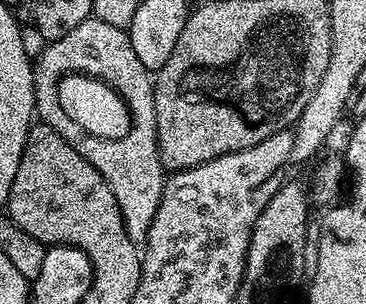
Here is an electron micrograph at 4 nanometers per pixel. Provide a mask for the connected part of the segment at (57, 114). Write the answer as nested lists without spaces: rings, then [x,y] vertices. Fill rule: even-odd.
[[[95,18],[84,20],[70,34],[62,34],[62,38],[45,43],[42,54],[35,57],[34,98],[36,99],[35,115],[47,127],[52,128],[114,190],[114,198],[118,202],[118,210],[122,210],[122,222],[126,226],[126,234],[137,242],[147,241],[148,228],[154,222],[154,214],[158,214],[159,199],[153,196],[139,196],[136,192],[164,191],[166,169],[160,163],[160,147],[158,146],[158,130],[156,129],[156,111],[154,110],[154,76],[146,66],[142,66],[138,54],[134,54],[134,46],[130,46],[130,38],[125,29],[110,26]],[[80,73],[105,81],[123,98],[131,116],[129,132],[117,140],[103,140],[91,136],[82,126],[78,126],[69,115],[64,114],[58,100],[58,86],[64,76]]]

